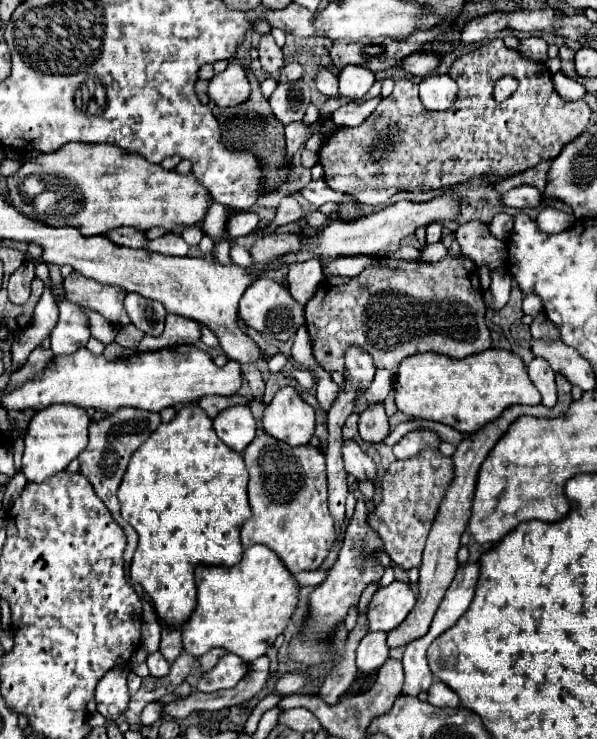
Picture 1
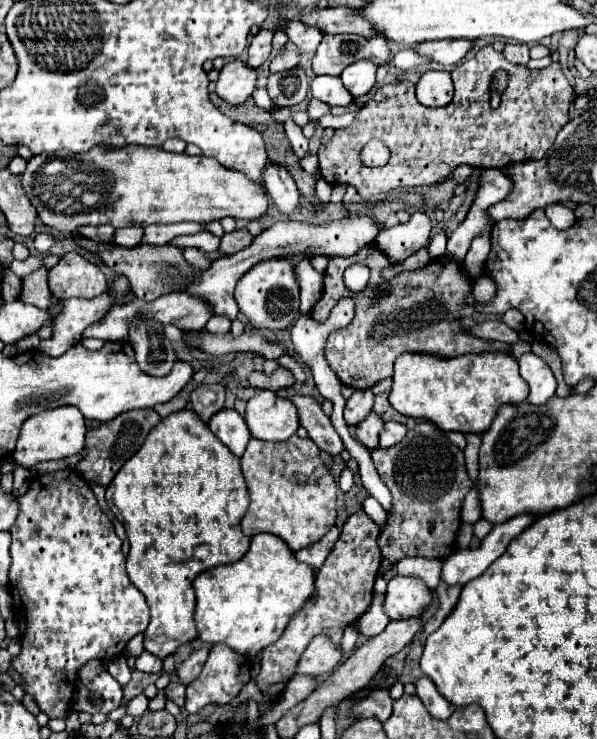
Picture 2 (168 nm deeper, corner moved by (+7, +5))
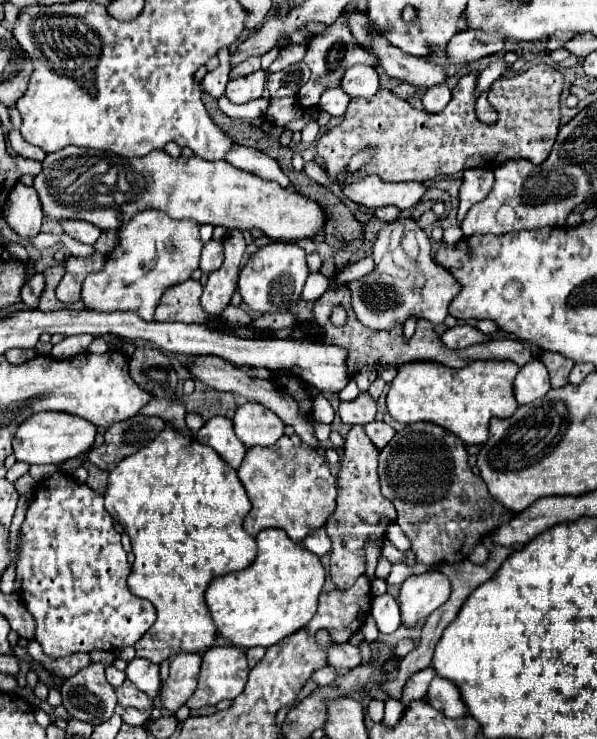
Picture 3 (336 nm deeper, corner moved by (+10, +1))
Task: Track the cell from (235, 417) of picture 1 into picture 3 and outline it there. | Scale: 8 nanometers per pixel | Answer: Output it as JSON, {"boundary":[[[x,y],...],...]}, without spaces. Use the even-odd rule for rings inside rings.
{"boundary":[[[212,417],[194,433],[194,437],[198,443],[210,445],[232,469],[238,469],[246,455],[246,447],[236,437],[232,421],[228,417]]]}

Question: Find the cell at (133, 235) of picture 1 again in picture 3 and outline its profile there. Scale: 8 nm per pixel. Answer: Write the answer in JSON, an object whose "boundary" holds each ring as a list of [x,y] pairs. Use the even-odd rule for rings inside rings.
{"boundary":[[[64,219],[60,225],[62,225],[64,233],[68,233],[70,237],[74,237],[76,241],[86,243],[86,245],[94,245],[96,239],[98,239],[100,233],[102,233],[98,227],[94,227],[94,225],[90,225],[90,223],[82,223],[82,221],[78,221],[78,219]]]}

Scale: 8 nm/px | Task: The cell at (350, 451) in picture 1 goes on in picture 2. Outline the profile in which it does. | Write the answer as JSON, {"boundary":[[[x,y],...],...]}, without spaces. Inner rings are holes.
{"boundary":[[[277,391],[277,393],[293,399],[293,403],[297,405],[297,411],[299,411],[301,425],[307,429],[309,437],[317,443],[319,449],[323,449],[331,455],[341,455],[345,451],[345,445],[343,445],[339,433],[335,431],[335,427],[331,425],[331,419],[321,411],[321,405],[315,399],[291,395],[287,391]]]}

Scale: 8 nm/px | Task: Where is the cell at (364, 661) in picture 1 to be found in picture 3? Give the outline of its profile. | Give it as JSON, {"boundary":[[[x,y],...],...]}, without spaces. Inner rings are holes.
{"boundary":[[[384,593],[380,597],[374,597],[372,617],[374,617],[380,633],[394,633],[400,627],[398,601],[392,595],[388,595],[388,593]]]}

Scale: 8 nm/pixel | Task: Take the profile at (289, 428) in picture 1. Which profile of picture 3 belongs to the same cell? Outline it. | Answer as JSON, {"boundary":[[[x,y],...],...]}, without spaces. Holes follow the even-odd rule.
{"boundary":[[[244,403],[234,415],[236,437],[250,449],[252,445],[274,445],[284,435],[282,419],[260,403]]]}

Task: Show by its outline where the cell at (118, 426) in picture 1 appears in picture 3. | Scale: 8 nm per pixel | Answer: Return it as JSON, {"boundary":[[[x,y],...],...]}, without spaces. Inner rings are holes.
{"boundary":[[[134,415],[122,423],[108,427],[104,443],[88,453],[90,463],[102,471],[112,471],[124,457],[136,453],[142,445],[156,439],[156,435],[166,427],[162,417]]]}

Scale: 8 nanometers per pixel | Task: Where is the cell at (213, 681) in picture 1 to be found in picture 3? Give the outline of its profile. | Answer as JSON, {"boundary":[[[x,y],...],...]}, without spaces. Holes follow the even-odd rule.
{"boundary":[[[210,647],[202,655],[202,669],[196,693],[188,699],[190,709],[200,709],[206,705],[216,705],[222,699],[234,699],[244,691],[250,667],[246,663],[246,651],[240,647]]]}

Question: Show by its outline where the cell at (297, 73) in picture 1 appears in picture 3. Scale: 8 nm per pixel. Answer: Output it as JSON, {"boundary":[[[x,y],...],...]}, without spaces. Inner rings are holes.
{"boundary":[[[302,43],[286,45],[284,49],[280,49],[280,55],[274,59],[274,63],[268,67],[268,71],[276,73],[276,71],[286,69],[288,65],[294,65],[294,63],[302,61],[304,59],[304,51],[306,51],[306,45],[302,45]]]}

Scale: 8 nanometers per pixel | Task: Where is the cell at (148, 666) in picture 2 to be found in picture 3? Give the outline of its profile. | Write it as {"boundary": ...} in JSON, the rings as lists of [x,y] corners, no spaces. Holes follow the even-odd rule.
{"boundary":[[[132,659],[126,667],[126,677],[146,695],[150,695],[152,699],[156,699],[158,691],[160,691],[160,673],[158,673],[158,665],[150,663],[146,659]]]}

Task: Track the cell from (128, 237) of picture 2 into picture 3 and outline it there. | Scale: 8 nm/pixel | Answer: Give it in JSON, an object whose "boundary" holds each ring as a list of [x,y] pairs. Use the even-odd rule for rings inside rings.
{"boundary":[[[102,231],[98,243],[94,243],[94,249],[108,255],[116,245],[118,245],[118,231]]]}

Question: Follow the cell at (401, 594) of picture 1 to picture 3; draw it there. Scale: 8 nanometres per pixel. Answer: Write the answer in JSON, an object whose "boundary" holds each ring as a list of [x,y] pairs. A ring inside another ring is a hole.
{"boundary":[[[430,571],[424,575],[410,575],[400,589],[400,613],[408,627],[416,621],[426,619],[442,603],[448,601],[452,585],[440,571]]]}

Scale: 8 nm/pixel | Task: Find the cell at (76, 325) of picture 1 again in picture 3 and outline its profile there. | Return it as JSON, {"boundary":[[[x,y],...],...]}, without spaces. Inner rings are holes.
{"boundary":[[[140,211],[118,229],[118,245],[106,255],[102,271],[90,273],[82,283],[86,309],[92,311],[136,311],[142,319],[152,321],[158,299],[166,287],[190,279],[198,269],[200,251],[200,223],[174,221],[162,211]]]}

